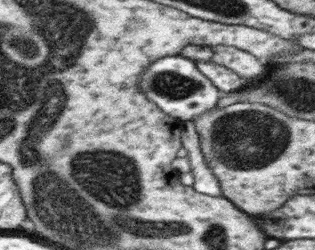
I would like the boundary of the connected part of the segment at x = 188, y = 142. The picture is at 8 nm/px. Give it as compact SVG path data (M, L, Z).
M186 121L185 129L183 129L182 133L184 134L184 147L187 150L189 163L191 163L191 173L195 177L193 188L197 192L206 195L223 196L218 178L211 172L211 168L207 166L203 156L200 148L200 137L195 130L195 123L193 121Z

